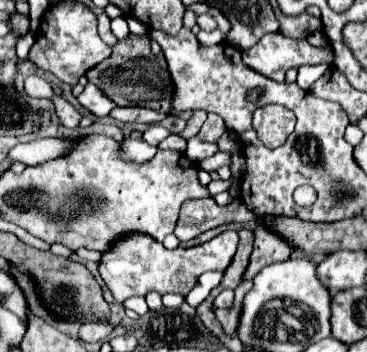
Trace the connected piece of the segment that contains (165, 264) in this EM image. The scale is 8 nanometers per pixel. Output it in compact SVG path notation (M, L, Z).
M226 230L206 244L194 248L178 246L176 250L166 250L160 242L152 240L150 236L128 236L124 244L116 244L112 252L102 254L100 276L118 302L124 302L130 296L146 296L146 292L150 290L156 290L160 294L174 292L186 296L194 288L200 274L208 270L224 272L236 254L236 246L238 234L234 230Z

